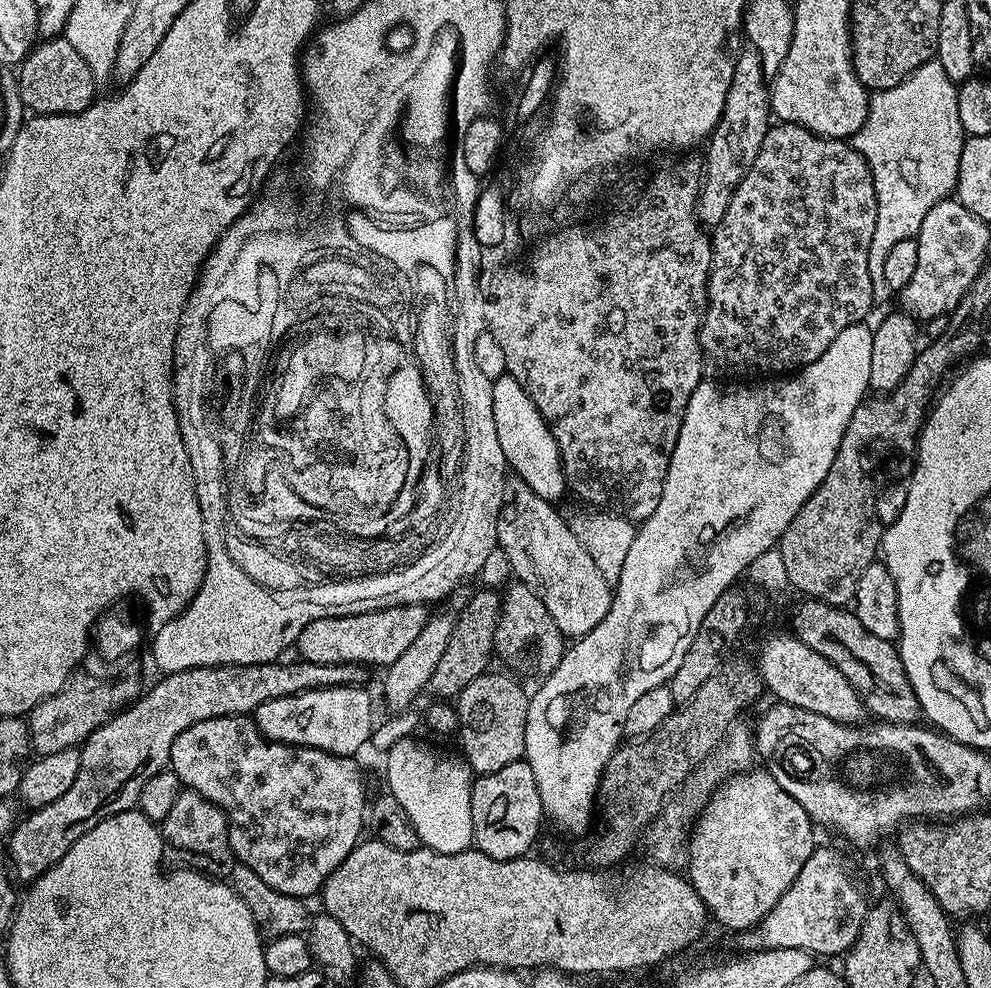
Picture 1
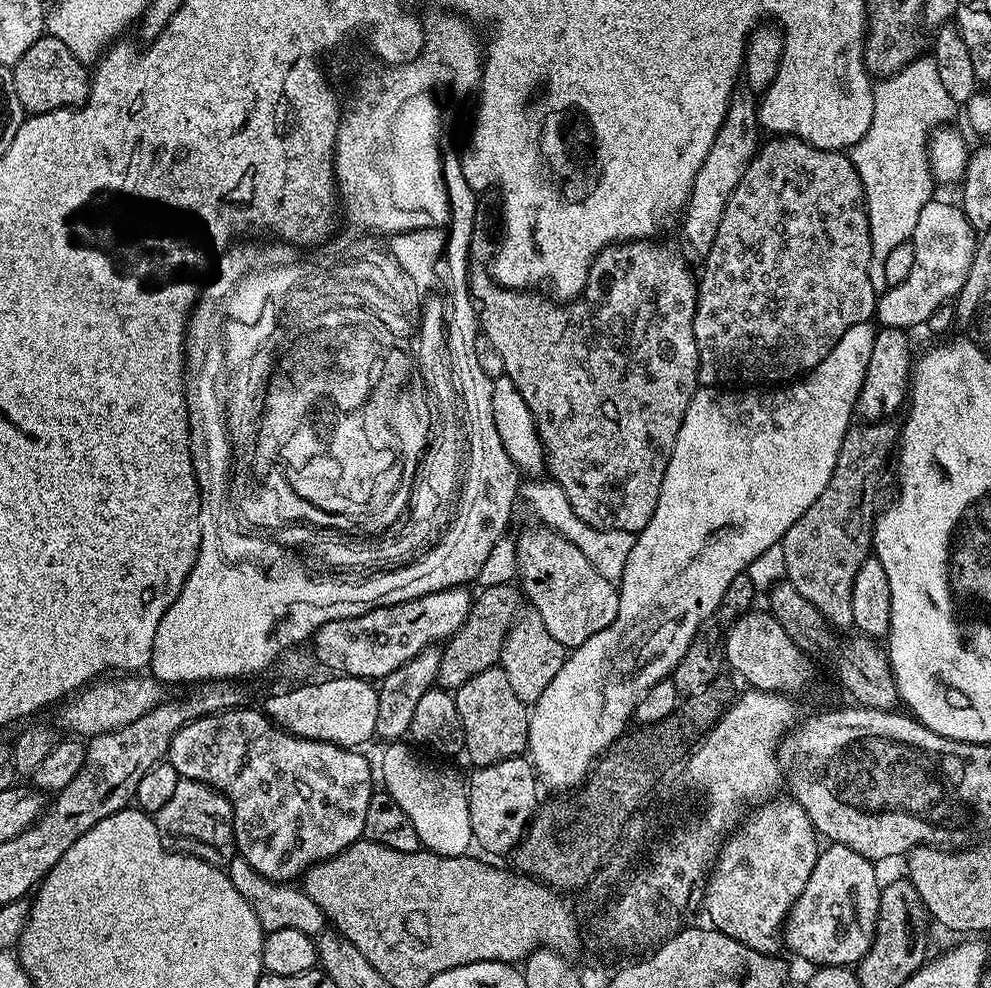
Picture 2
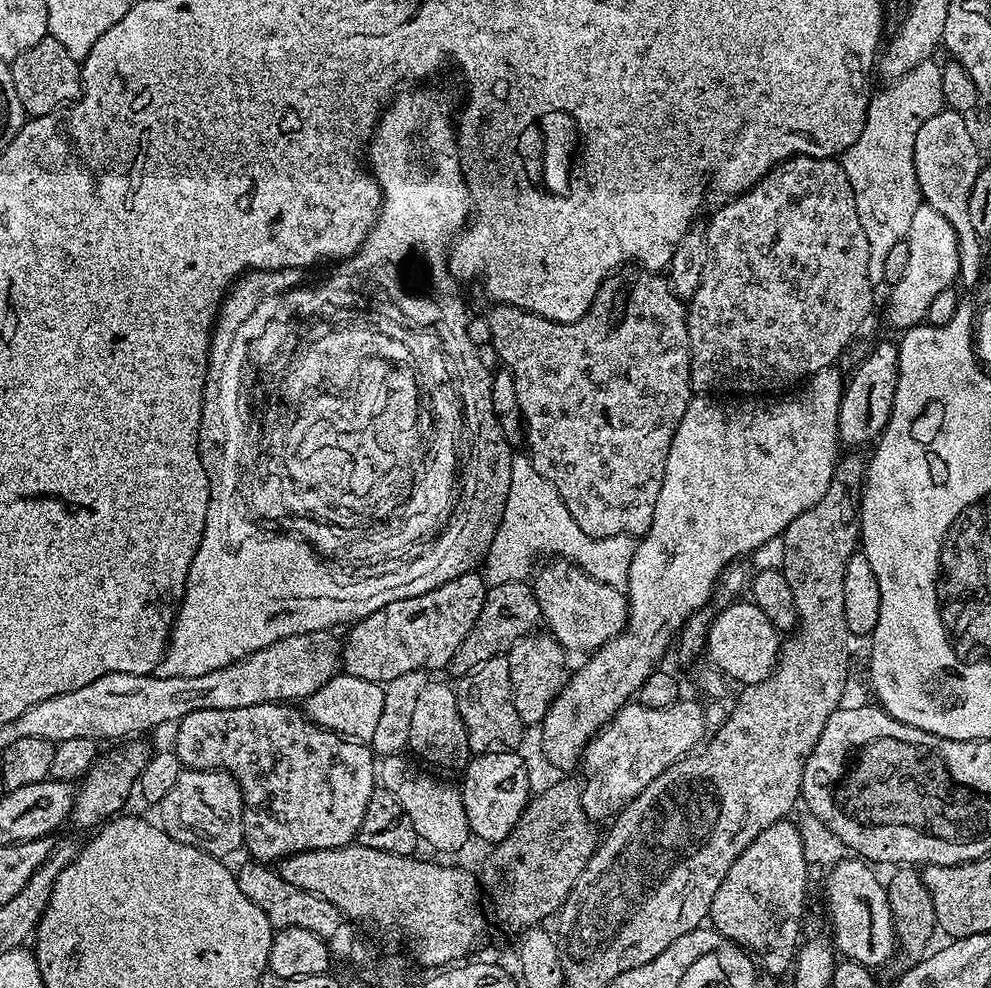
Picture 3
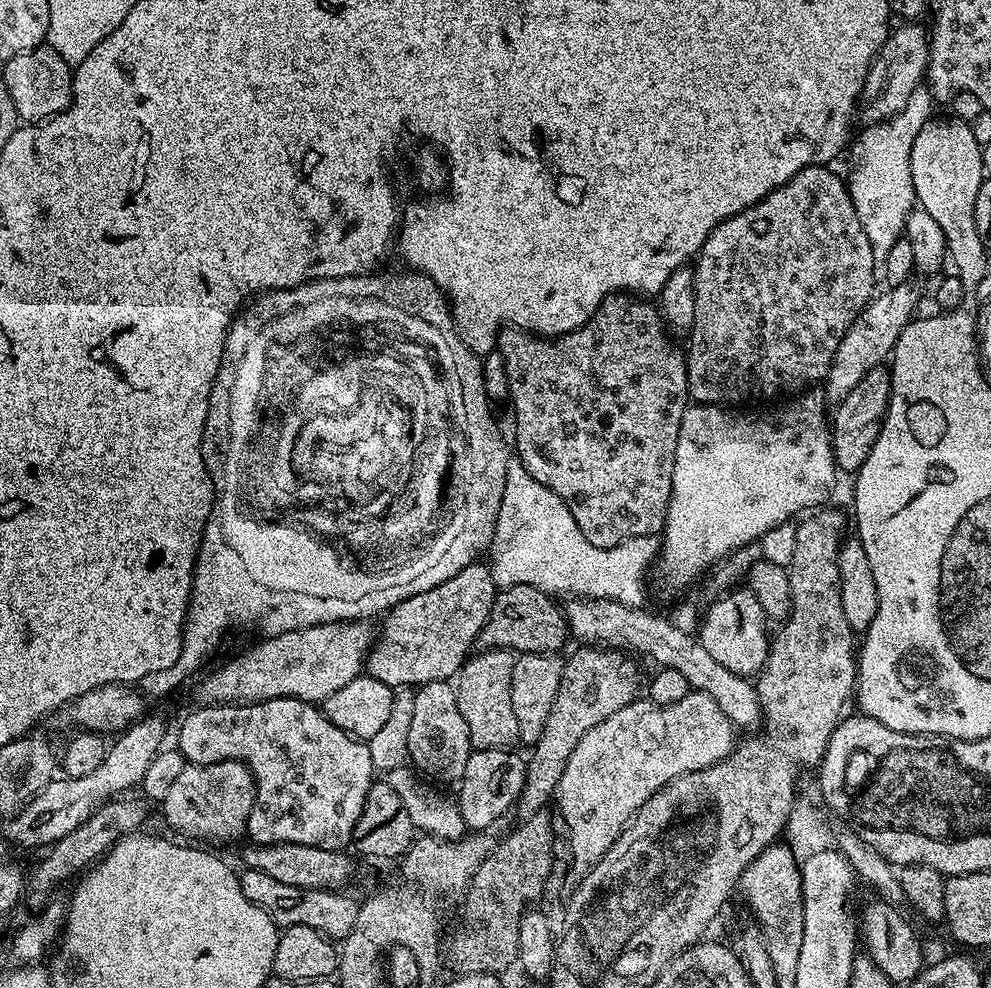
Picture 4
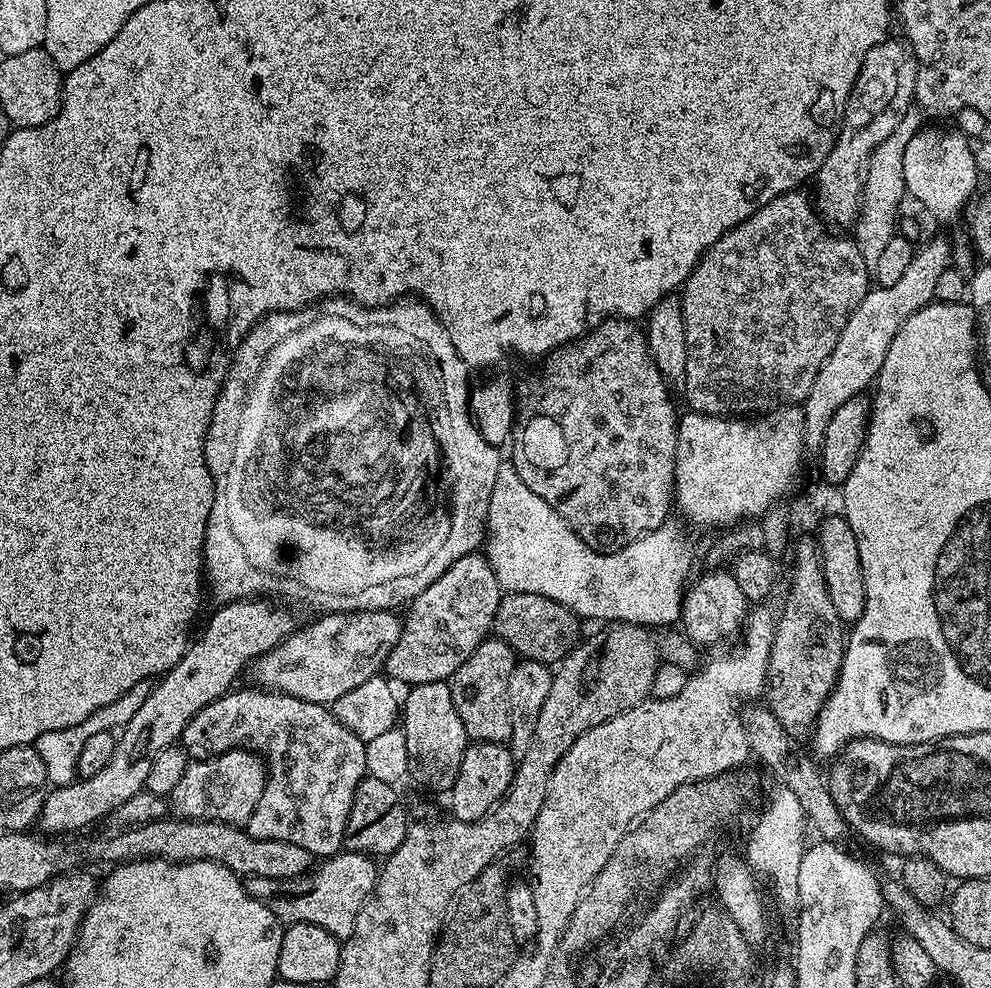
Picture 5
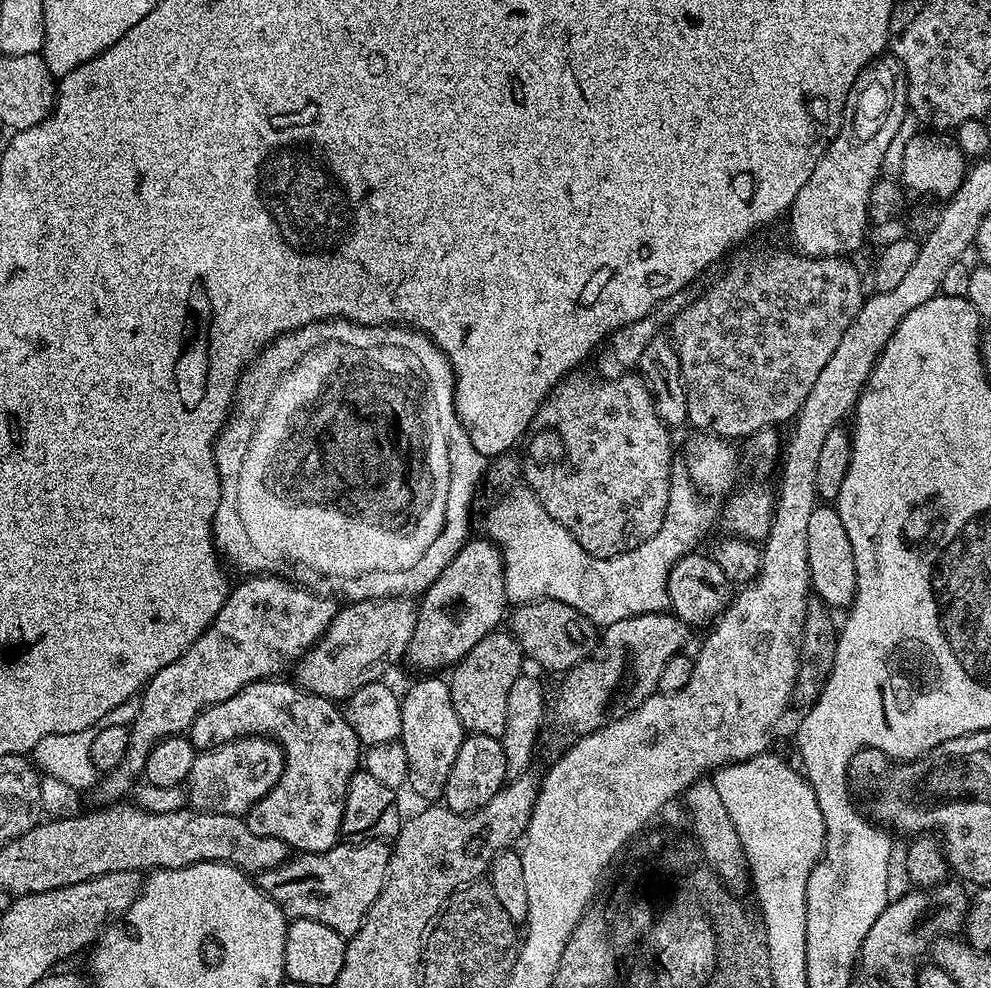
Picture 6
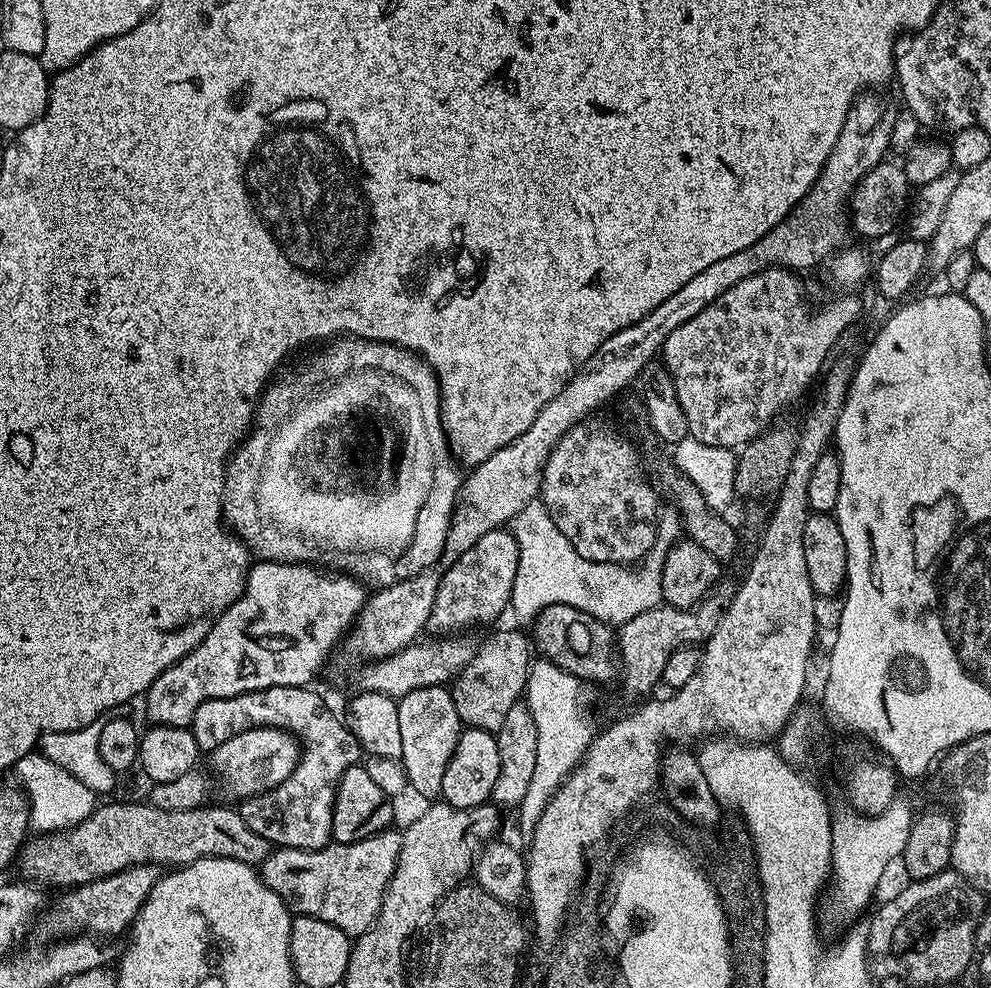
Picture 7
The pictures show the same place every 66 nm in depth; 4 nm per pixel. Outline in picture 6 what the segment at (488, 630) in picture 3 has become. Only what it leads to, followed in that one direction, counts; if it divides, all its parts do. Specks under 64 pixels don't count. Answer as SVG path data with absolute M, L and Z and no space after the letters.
M531 600L529 604L519 605L512 616L510 631L520 644L520 649L524 651L525 657L532 660L540 668L545 668L548 672L563 674L578 666L589 656L593 655L598 648L598 628L590 618L586 618L574 606L566 606L566 602L557 600Z

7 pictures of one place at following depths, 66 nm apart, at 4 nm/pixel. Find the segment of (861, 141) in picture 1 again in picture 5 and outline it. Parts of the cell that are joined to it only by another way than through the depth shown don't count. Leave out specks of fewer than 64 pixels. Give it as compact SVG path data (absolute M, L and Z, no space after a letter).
M909 110L902 118L902 122L894 126L894 134L890 134L890 138L886 138L879 144L872 152L872 157L868 159L868 168L864 171L864 195L860 201L860 215L854 228L854 239L859 249L862 250L862 256L866 258L866 266L869 270L875 270L878 266L876 260L880 260L890 238L897 235L898 215L896 216L896 211L899 210L900 203L906 200L903 159L910 138L915 136L921 127L921 113Z

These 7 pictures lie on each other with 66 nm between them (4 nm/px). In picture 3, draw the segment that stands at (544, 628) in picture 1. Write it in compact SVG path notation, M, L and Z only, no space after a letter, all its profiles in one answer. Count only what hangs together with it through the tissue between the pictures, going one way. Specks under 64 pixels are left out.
M551 634L523 636L506 654L510 666L510 686L514 698L514 710L526 726L543 725L552 701L561 692L570 675L569 653Z

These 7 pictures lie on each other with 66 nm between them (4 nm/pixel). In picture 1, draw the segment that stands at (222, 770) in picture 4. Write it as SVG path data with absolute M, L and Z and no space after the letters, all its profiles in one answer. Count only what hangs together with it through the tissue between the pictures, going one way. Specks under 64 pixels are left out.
M182 790L178 802L170 809L170 814L162 822L162 839L165 849L177 856L181 865L195 868L213 878L231 877L238 863L230 846L228 817L214 802L202 798L202 794L191 790Z

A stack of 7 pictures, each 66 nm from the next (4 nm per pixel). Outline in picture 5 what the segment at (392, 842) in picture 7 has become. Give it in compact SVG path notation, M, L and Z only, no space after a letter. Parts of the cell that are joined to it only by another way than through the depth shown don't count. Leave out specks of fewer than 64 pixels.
M341 850L335 856L329 856L323 861L320 869L309 870L303 876L295 876L289 880L275 880L274 878L258 878L257 876L243 877L244 888L258 902L262 902L280 920L281 925L313 924L322 926L330 934L334 934L337 940L343 942L354 934L354 922L358 918L358 910L362 910L364 903L370 898L370 894L376 885L378 864L371 856L362 852L349 852Z

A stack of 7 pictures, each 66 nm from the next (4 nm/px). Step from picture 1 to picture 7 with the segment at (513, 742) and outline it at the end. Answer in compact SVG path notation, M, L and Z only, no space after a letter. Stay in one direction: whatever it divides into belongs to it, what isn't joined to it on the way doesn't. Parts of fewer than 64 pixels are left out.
M512 628L492 632L484 641L479 641L474 658L466 662L450 688L454 710L458 710L461 725L493 734L500 729L510 706L521 701L528 687L528 648L530 652L529 637Z

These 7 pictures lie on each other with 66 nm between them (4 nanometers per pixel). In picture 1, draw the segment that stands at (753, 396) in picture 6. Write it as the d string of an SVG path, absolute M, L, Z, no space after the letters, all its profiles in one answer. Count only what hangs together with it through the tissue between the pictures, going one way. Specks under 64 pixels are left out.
M780 122L775 126L769 127L766 138L762 138L762 146L758 150L758 158L754 158L754 166L750 166L750 170L746 170L746 178L742 178L742 182L738 182L738 190L734 190L734 198L730 198L730 206L726 206L726 214L722 214L722 222L710 236L712 242L712 265L708 271L708 307L704 310L704 320L700 324L700 353L704 356L705 373L712 378L764 378L769 374L788 374L793 370L803 368L805 364L822 358L822 354L826 354L830 342L834 342L834 338L838 338L838 334L842 334L842 330L846 330L846 326L854 326L867 321L869 319L867 317L868 311L874 308L869 273L869 251L871 238L874 237L874 226L877 222L878 198L874 194L872 171L866 162L866 158L862 158L860 151L852 147L848 140L831 140L825 136L815 136L813 132L797 124Z

